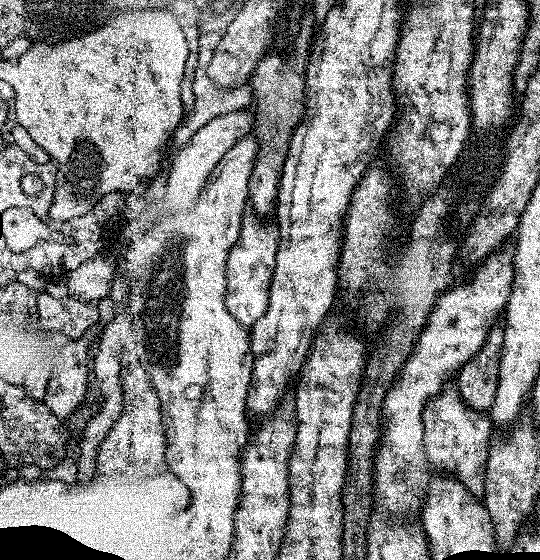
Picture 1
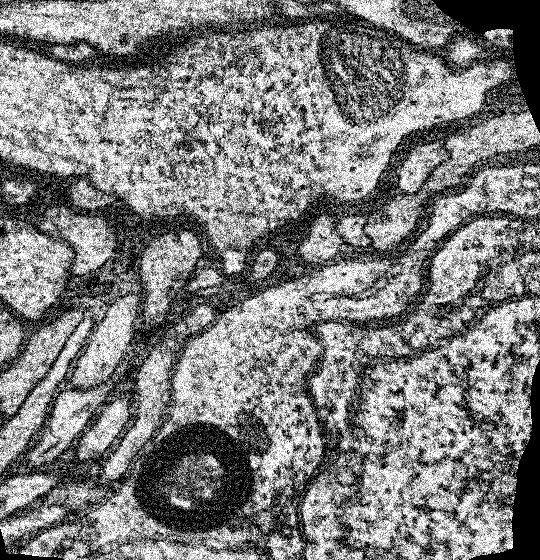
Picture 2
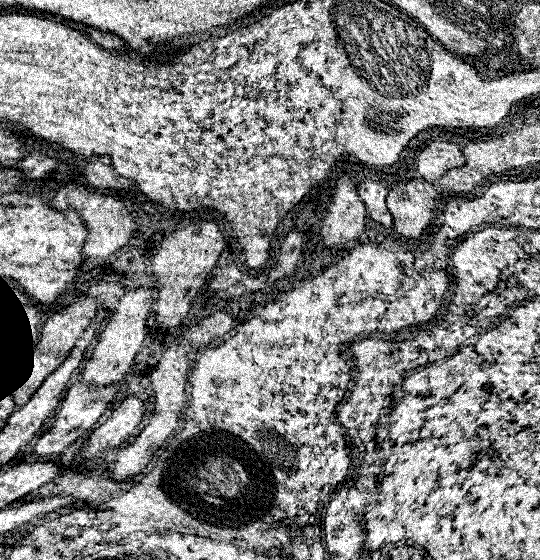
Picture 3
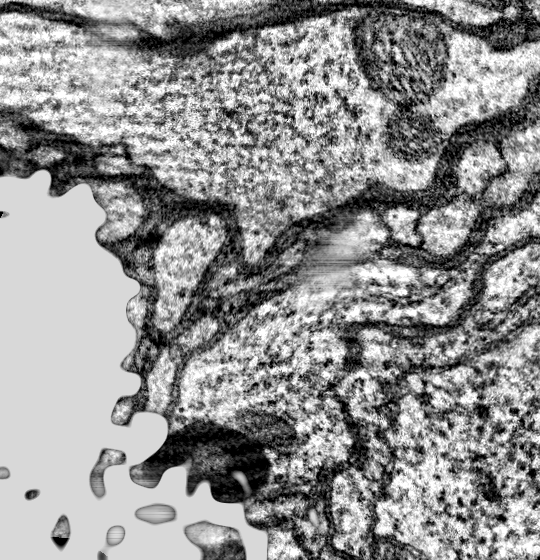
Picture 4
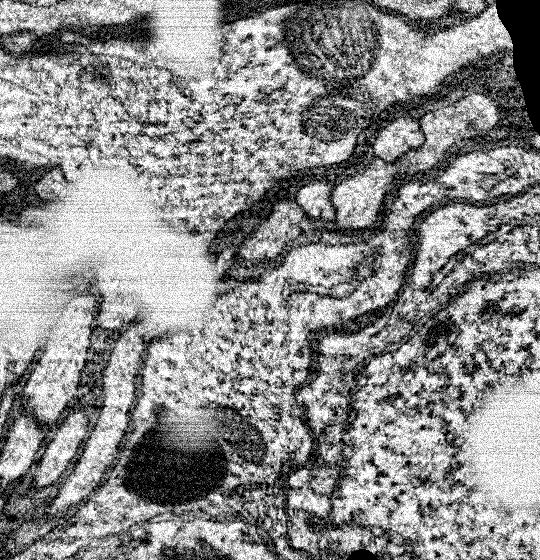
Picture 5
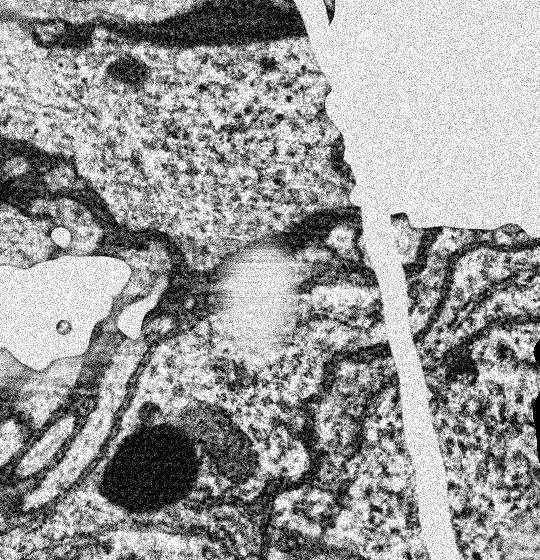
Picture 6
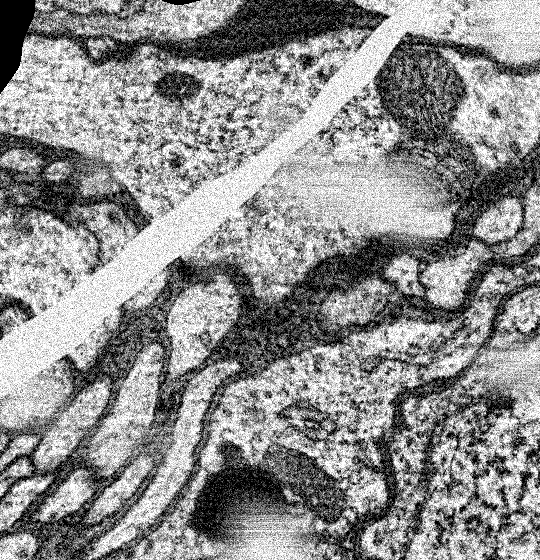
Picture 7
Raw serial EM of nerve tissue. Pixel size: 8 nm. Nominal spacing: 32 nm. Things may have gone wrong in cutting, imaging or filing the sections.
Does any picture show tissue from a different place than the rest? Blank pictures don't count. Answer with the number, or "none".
1

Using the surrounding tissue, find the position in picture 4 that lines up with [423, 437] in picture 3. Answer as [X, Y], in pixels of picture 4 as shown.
[425, 446]

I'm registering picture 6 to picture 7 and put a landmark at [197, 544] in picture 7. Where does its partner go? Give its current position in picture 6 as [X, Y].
[107, 509]

